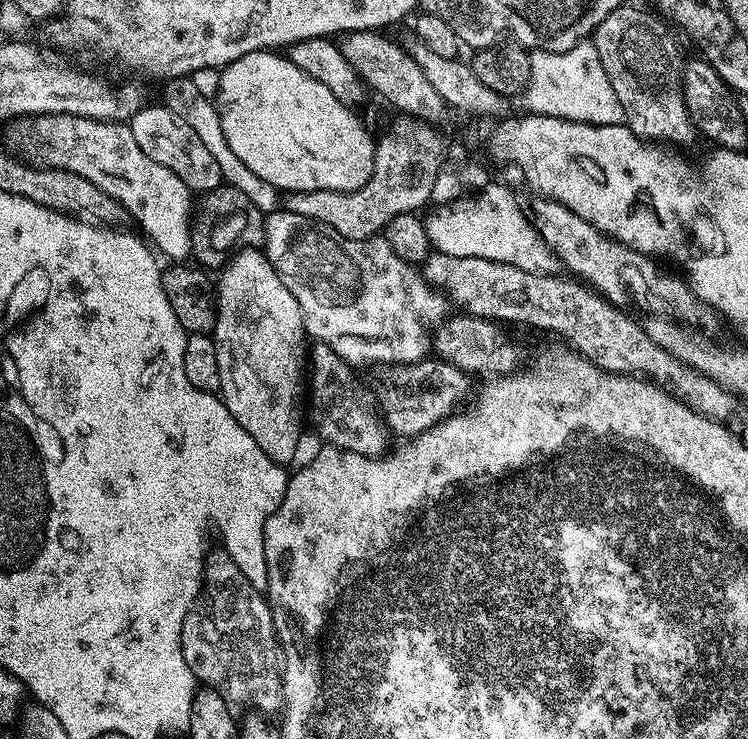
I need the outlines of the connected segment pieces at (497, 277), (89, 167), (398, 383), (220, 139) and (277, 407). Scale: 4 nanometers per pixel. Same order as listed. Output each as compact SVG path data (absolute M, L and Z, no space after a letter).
M438 251L428 253L422 265L422 275L431 288L446 297L449 305L457 304L461 313L493 322L513 320L528 328L553 332L569 340L564 342L593 364L599 365L604 372L639 374L651 381L663 382L677 400L707 419L724 422L732 412L732 393L662 350L662 346L655 344L650 334L646 334L639 319L631 320L623 312L623 307L617 306L579 279L563 280L564 276L560 274L539 276L501 261L478 257L458 258Z
M46 114L18 116L7 121L3 128L3 147L13 156L33 168L61 168L82 174L82 178L94 182L98 190L106 190L110 198L117 200L129 217L140 220L145 232L143 235L161 257L169 256L172 262L189 259L192 251L190 217L194 211L193 193L186 182L174 174L174 170L166 170L166 166L154 162L154 158L138 146L127 123L91 120L70 114Z
M439 358L415 360L413 364L382 364L369 367L367 372L382 419L389 433L399 438L422 434L457 411L463 405L460 403L468 392L470 380L469 373Z
M180 76L176 80L167 81L163 85L163 103L174 114L186 118L186 123L194 129L194 134L198 134L198 138L202 138L202 143L206 145L206 150L210 150L210 154L214 154L223 183L229 184L232 188L242 190L242 194L246 194L246 198L250 198L250 202L254 202L254 206L258 206L260 212L267 214L277 211L277 189L272 188L270 182L262 182L262 178L258 178L258 174L254 174L254 170L250 170L250 166L246 166L246 162L242 162L242 158L238 158L238 154L234 154L234 150L230 150L230 146L226 142L226 134L222 134L219 107L194 81L195 79L187 76Z
M244 246L233 251L228 263L219 269L214 287L214 339L220 375L218 395L224 401L226 410L234 414L238 426L242 426L242 430L246 430L246 434L250 434L250 438L262 446L262 454L266 454L276 464L287 465L300 448L300 408L302 412L306 404L306 365L310 360L310 337L304 328L302 310L294 294L282 286L282 278L278 278L267 255L256 246Z

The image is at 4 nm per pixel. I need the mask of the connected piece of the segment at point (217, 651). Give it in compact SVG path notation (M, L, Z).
M217 546L213 552L211 549L204 557L200 594L182 622L180 645L182 658L186 658L186 666L190 666L193 676L201 685L222 694L226 701L235 702L237 705L250 704L246 706L253 706L264 714L281 711L284 702L282 653L274 630L272 609L268 606L265 593L248 581L238 562L234 562L234 558L223 546Z

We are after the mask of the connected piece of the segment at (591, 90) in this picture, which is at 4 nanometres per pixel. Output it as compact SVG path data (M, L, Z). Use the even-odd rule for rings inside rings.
M583 42L566 50L565 53L533 51L529 58L530 78L522 93L522 99L529 113L537 116L553 116L563 120L573 120L583 124L623 124L624 107L618 102L618 94L614 94L614 86L610 86L610 78L606 78L606 70L602 70L602 62L598 58L598 50L591 42Z

